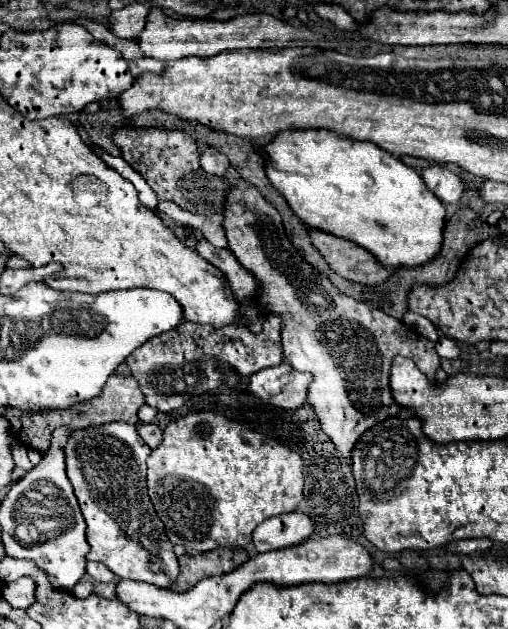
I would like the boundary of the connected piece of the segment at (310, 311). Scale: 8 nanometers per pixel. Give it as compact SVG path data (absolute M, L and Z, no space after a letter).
M249 181L231 185L227 205L221 215L229 249L239 263L261 283L259 299L283 317L285 361L297 371L313 375L307 403L315 411L321 429L333 439L345 459L353 445L375 423L399 413L399 405L389 391L389 365L395 355L409 357L431 381L439 367L435 345L405 327L399 319L343 295L327 277L317 275L307 265L285 235L279 211Z

